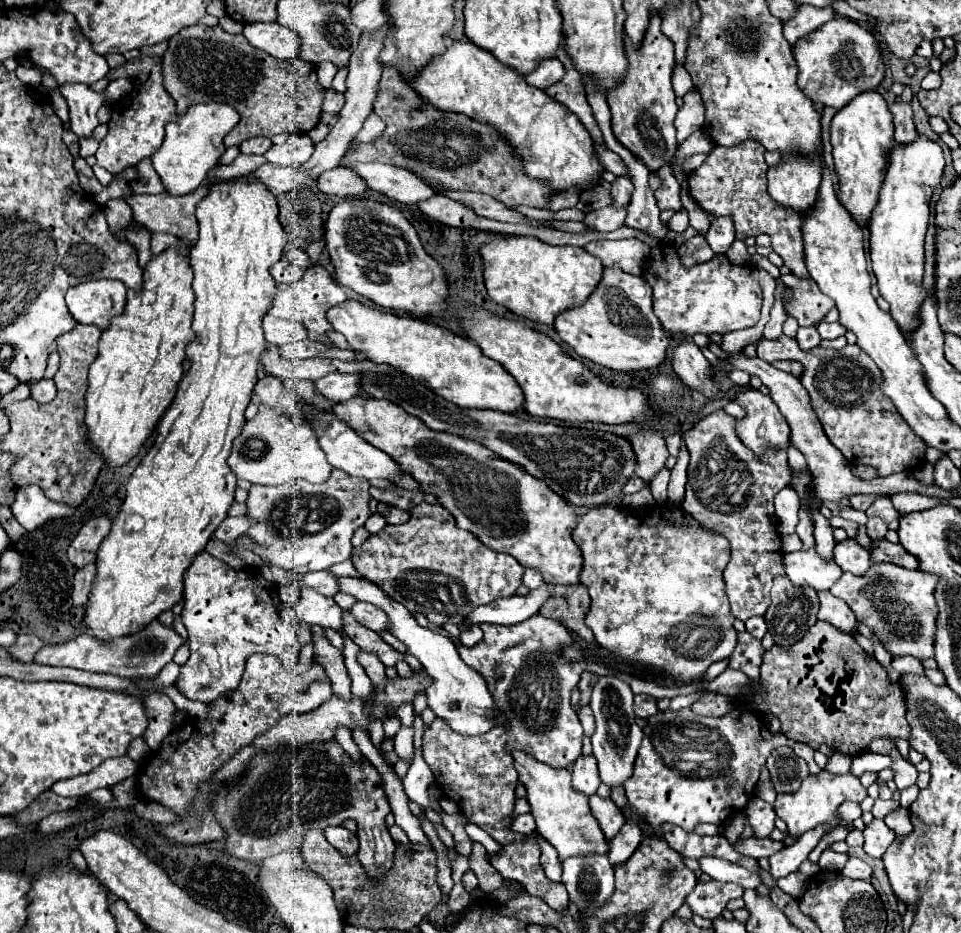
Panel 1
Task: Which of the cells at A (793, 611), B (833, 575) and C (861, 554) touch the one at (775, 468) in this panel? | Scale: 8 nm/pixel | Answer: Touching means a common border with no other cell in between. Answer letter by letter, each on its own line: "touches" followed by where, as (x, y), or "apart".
A: touches (770, 594)
B: touches (783, 565)
C: apart

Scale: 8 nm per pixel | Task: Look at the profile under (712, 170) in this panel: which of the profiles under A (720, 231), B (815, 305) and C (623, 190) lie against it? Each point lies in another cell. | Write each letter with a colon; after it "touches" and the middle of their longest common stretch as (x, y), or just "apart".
A: touches (733, 222)
B: touches (798, 276)
C: apart

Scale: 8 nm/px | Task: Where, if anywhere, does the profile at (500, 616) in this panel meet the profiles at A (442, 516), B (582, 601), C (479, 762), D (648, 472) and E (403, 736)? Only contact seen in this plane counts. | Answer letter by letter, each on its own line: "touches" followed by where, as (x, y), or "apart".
A: touches (486, 604)
B: touches (548, 600)
C: touches (508, 624)
D: apart
E: apart

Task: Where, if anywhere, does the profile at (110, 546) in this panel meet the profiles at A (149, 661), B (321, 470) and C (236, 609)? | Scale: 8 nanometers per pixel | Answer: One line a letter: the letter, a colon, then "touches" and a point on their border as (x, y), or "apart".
A: touches (121, 635)
B: touches (231, 451)
C: touches (186, 570)

